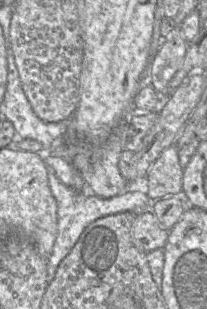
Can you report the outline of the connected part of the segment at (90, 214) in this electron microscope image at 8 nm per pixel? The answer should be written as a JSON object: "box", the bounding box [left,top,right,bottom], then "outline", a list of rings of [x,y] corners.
{"box":[47,168,152,284],"outline":[[[48,168],[48,180],[51,192],[57,203],[58,232],[50,256],[47,259],[47,284],[51,282],[61,261],[70,253],[85,228],[95,220],[122,212],[140,213],[151,209],[152,201],[143,190],[129,190],[126,193],[111,197],[101,198],[93,194],[83,194],[67,187]]]}

